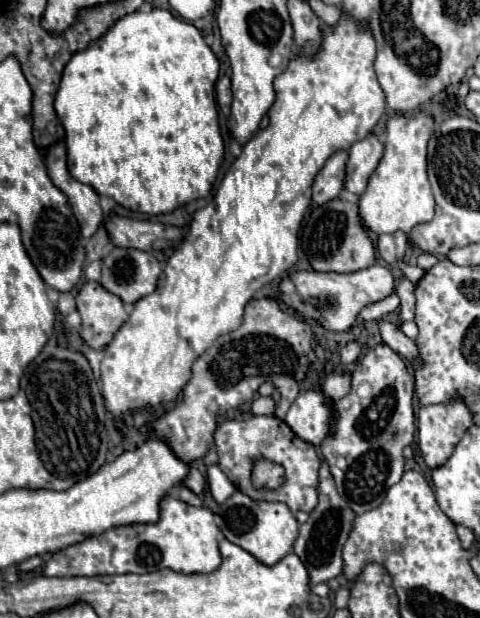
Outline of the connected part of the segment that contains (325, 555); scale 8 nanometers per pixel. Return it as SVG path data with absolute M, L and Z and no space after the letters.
M323 459L321 471L319 471L319 505L309 513L309 521L299 527L299 537L295 539L295 545L293 545L293 553L297 553L301 561L305 563L311 583L323 583L323 581L329 581L341 575L343 571L341 551L343 551L343 543L347 541L351 533L353 521L355 521L355 513L339 497L329 465Z

